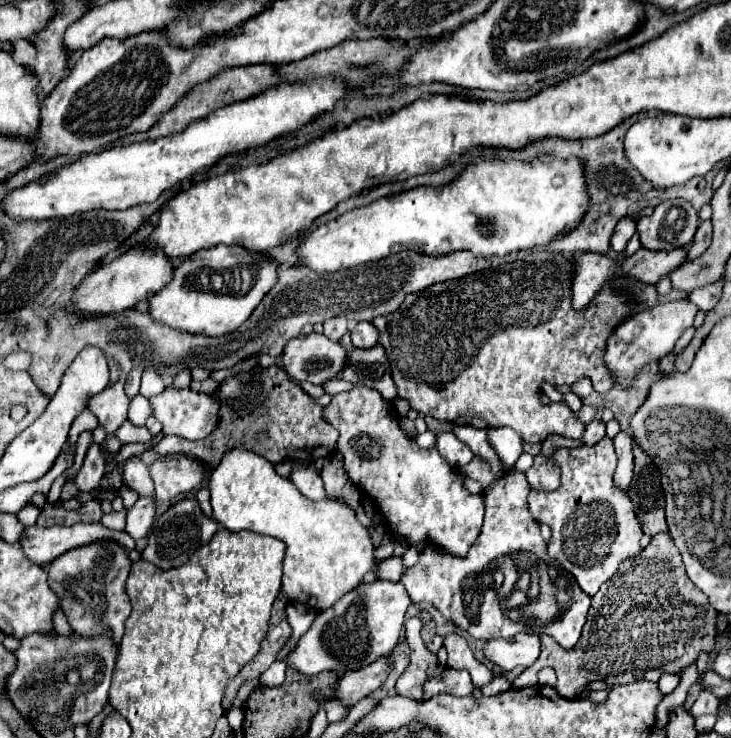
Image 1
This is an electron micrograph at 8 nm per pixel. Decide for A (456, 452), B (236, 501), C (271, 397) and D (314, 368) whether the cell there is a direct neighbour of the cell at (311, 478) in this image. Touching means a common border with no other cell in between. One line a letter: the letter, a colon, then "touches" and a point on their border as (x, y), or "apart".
A: apart
B: touches (302, 492)
C: touches (303, 460)
D: apart

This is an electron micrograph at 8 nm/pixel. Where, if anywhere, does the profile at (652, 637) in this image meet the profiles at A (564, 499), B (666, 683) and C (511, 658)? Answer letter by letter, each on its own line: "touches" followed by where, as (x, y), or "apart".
A: touches (617, 569)
B: touches (667, 673)
C: touches (534, 662)

